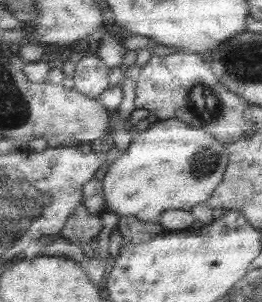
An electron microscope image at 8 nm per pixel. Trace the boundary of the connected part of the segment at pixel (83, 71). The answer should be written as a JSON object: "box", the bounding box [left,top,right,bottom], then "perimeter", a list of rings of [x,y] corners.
{"box":[74,52,110,99],"perimeter":[[[82,52],[75,57],[74,90],[86,97],[98,99],[110,88],[110,66],[97,55],[85,55]]]}

